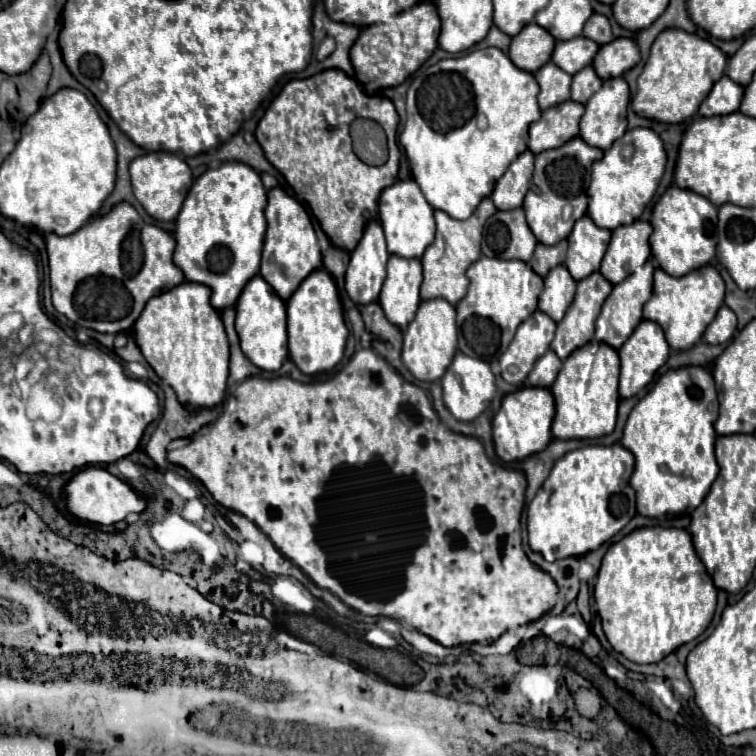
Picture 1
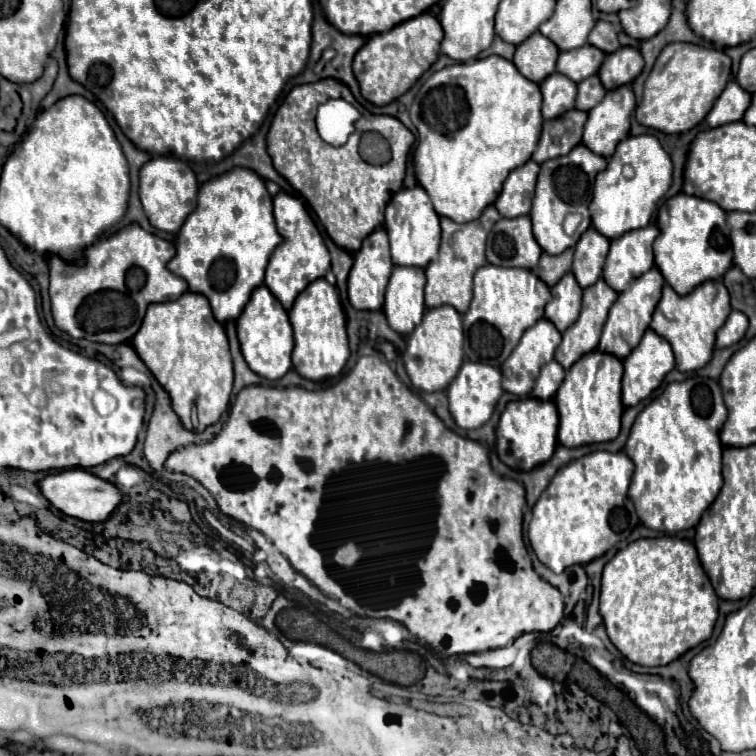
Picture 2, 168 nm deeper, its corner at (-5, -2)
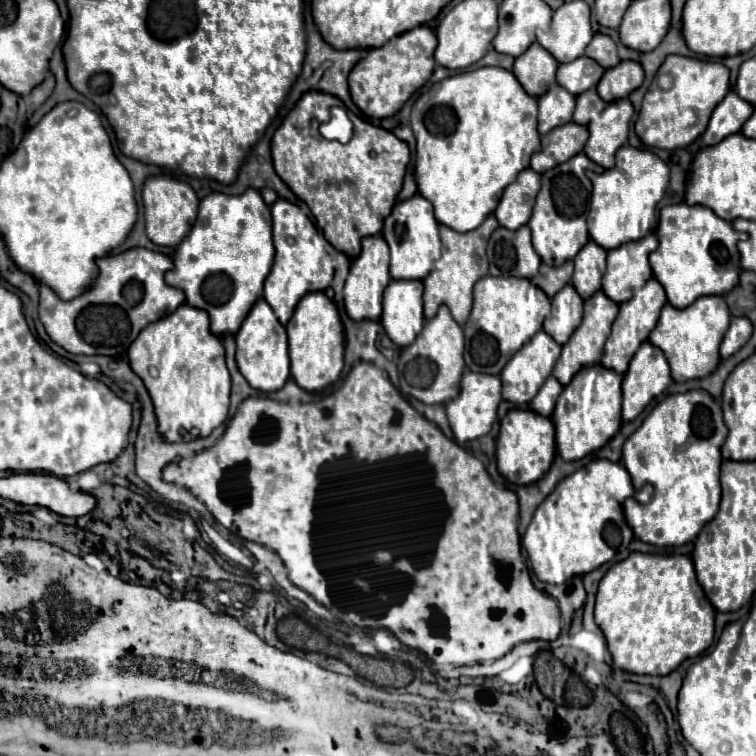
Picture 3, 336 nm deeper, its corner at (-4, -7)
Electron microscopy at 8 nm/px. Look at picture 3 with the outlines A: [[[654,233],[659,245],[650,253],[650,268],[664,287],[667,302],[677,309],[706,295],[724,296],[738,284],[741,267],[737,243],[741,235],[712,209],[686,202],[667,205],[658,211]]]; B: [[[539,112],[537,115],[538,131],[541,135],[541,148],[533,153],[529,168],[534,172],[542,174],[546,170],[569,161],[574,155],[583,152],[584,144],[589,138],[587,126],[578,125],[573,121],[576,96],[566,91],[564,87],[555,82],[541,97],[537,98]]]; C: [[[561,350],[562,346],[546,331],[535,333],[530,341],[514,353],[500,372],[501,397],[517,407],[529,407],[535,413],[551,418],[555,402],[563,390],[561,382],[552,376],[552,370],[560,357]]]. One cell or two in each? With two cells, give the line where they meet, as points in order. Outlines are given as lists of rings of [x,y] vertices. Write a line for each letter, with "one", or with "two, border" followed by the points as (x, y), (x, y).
A: one
B: two, border (572, 120), (559, 124), (541, 135)
C: two, border (551, 373), (537, 389), (528, 406)

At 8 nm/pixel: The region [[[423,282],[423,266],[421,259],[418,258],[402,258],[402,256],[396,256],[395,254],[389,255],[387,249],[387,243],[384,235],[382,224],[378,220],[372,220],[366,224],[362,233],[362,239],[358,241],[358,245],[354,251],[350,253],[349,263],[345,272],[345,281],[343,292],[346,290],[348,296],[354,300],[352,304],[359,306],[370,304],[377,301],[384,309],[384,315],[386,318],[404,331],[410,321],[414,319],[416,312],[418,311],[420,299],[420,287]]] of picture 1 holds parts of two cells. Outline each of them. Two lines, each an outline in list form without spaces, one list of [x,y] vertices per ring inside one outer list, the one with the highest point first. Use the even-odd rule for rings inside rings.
[[[372,220],[366,224],[362,233],[362,239],[354,251],[350,253],[349,263],[345,272],[343,292],[346,290],[348,296],[354,300],[352,304],[359,306],[377,301],[383,282],[386,278],[386,263],[389,259],[389,251],[384,235],[382,224],[378,220]]]
[[[395,254],[389,255],[386,264],[386,278],[377,302],[384,309],[386,318],[404,331],[421,302],[423,266],[421,259],[402,258]]]

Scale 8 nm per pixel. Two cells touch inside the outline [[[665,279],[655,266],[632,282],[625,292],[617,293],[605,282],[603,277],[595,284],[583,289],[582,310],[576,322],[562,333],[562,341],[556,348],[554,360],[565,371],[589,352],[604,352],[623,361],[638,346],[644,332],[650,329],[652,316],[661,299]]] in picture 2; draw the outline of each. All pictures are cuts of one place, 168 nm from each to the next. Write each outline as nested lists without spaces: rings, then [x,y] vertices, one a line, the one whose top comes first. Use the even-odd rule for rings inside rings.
[[[655,266],[632,282],[625,292],[618,293],[617,301],[612,304],[607,320],[601,330],[601,339],[596,351],[616,356],[623,361],[638,346],[644,332],[650,329],[652,316],[661,299],[665,279]]]
[[[603,277],[596,280],[592,286],[583,289],[582,310],[579,313],[579,318],[562,333],[561,344],[556,348],[554,354],[554,360],[559,362],[565,371],[570,370],[572,364],[575,364],[576,360],[579,360],[584,354],[596,351],[601,339],[601,330],[604,328],[612,304],[617,301],[617,297],[618,293],[609,287]]]

